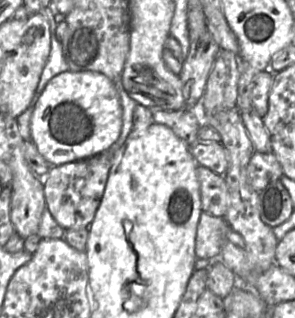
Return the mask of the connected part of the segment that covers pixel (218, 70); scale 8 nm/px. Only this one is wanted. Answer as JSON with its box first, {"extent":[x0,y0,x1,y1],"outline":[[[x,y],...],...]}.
{"extent":[202,50,241,109],"outline":[[[221,50],[208,75],[202,104],[205,109],[234,108],[238,101],[241,65],[238,56]]]}

